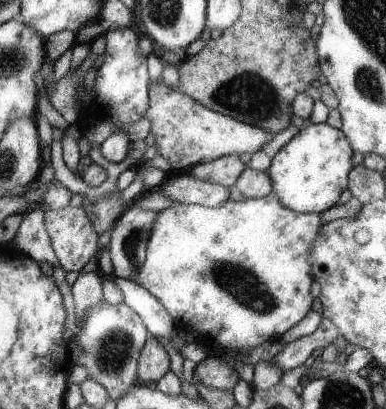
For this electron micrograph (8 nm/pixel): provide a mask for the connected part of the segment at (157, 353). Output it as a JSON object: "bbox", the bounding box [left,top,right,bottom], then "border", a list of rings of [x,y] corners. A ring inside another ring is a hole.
{"bbox":[138,335,170,382],"border":[[[150,335],[139,358],[138,382],[158,382],[162,377],[167,376],[169,370],[170,361],[166,349],[158,342],[158,339]]]}

